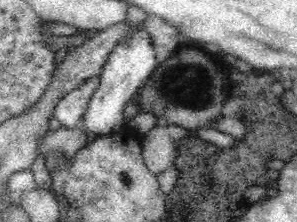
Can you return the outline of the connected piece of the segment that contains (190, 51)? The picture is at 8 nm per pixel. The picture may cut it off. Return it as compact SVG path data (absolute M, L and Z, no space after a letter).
M182 46L174 55L166 58L152 70L152 77L142 85L138 101L144 111L152 111L166 121L184 129L212 129L220 119L222 105L226 101L226 75L214 60L194 46Z

